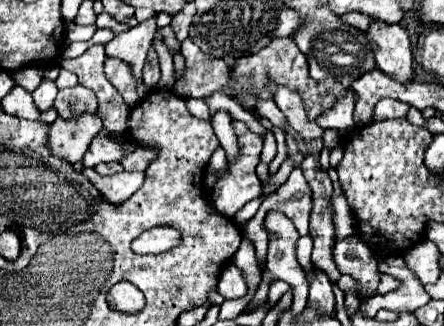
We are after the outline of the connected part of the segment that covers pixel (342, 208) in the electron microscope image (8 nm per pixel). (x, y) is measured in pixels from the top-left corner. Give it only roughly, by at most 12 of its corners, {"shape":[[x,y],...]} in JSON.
{"shape":[[336,169],[333,179],[331,215],[335,241],[355,233],[355,219],[347,207]]}

